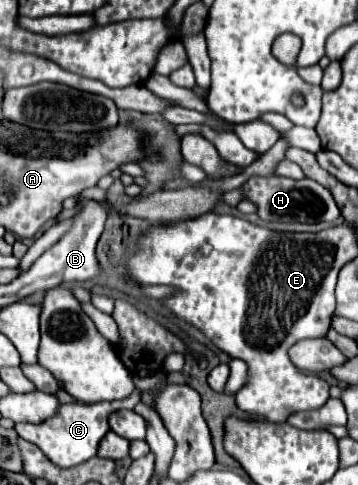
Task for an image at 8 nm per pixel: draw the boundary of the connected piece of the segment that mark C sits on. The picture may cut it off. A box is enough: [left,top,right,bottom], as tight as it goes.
[16,389,140,469]

